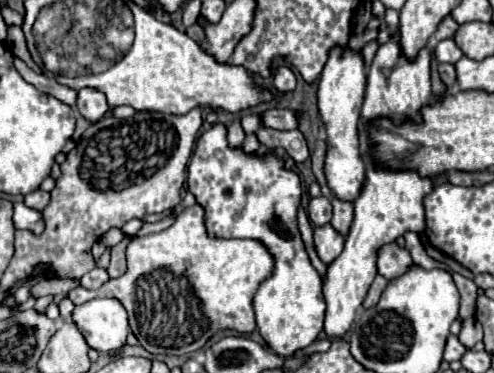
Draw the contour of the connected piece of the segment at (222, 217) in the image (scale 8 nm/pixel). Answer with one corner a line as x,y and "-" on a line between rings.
216,123
212,125
210,131
202,133
202,137
198,139
196,151
188,165
186,183
188,183
188,191
194,193
196,201
206,209
206,227
210,235
258,239
274,255
276,259
274,273
258,287
254,295
258,331
268,343
268,347
280,357
290,357
296,351
312,345
324,327
326,303
322,297
322,279
308,259
308,253
304,249
304,243
300,239
300,231
296,225
296,209
300,205
300,195
302,195
298,175
292,171
286,171
282,161
272,153
268,153
266,157
256,157
256,155
244,155
240,149
230,149
226,143
226,127

